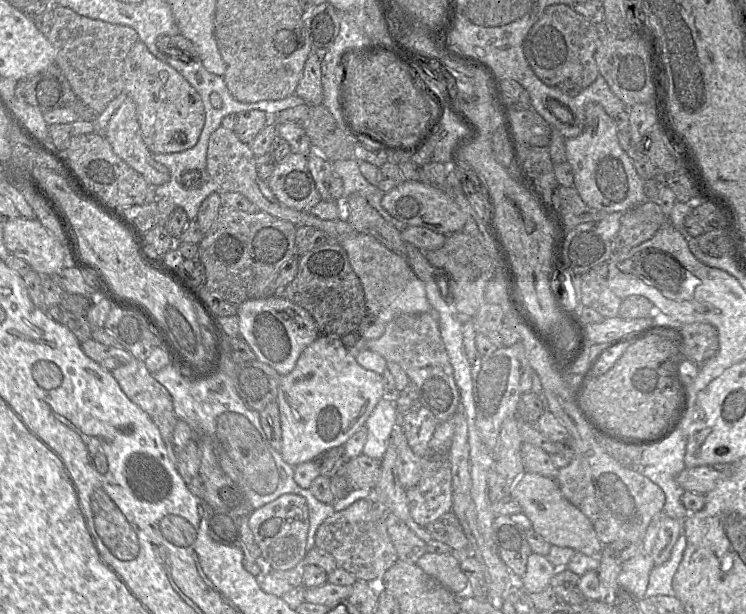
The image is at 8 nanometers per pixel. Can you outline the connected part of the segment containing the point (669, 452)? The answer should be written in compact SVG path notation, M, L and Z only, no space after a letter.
M679 428L664 441L645 447L637 470L663 490L665 504L662 512L666 516L678 520L684 520L689 515L689 511L681 502L681 497L685 491L676 481L678 474L686 467L684 462L686 445L687 437Z

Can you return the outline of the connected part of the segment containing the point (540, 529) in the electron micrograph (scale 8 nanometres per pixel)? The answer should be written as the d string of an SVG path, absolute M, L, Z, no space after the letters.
M524 471L510 490L510 496L519 503L522 508L522 513L531 521L532 529L549 544L559 547L568 547L588 556L598 556L602 551L604 545L598 539L593 524L563 495L555 479Z

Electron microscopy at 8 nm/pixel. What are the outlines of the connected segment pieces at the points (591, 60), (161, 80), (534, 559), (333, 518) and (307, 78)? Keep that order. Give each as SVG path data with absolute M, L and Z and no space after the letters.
M565 4L548 6L533 25L524 41L525 57L536 76L548 86L556 86L564 80L573 80L583 89L599 75L595 52L599 35L595 24Z
M137 41L124 60L123 81L124 93L136 105L142 139L151 153L177 153L195 146L205 121L204 105L198 92L177 70L156 58L143 42Z
M532 553L527 560L526 572L520 577L520 585L528 594L541 592L550 585L557 570L546 556Z
M373 498L355 501L341 511L335 511L317 528L315 546L336 559L337 567L353 574L357 580L378 583L387 569L397 560L397 552L386 527L386 508Z
M314 52L306 60L295 94L308 105L322 103L321 61Z

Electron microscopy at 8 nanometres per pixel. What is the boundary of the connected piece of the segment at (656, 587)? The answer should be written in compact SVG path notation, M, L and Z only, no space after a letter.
M682 533L672 548L670 558L662 565L655 566L652 569L645 592L646 598L657 595L675 597L672 579L682 560L686 544L686 536Z

